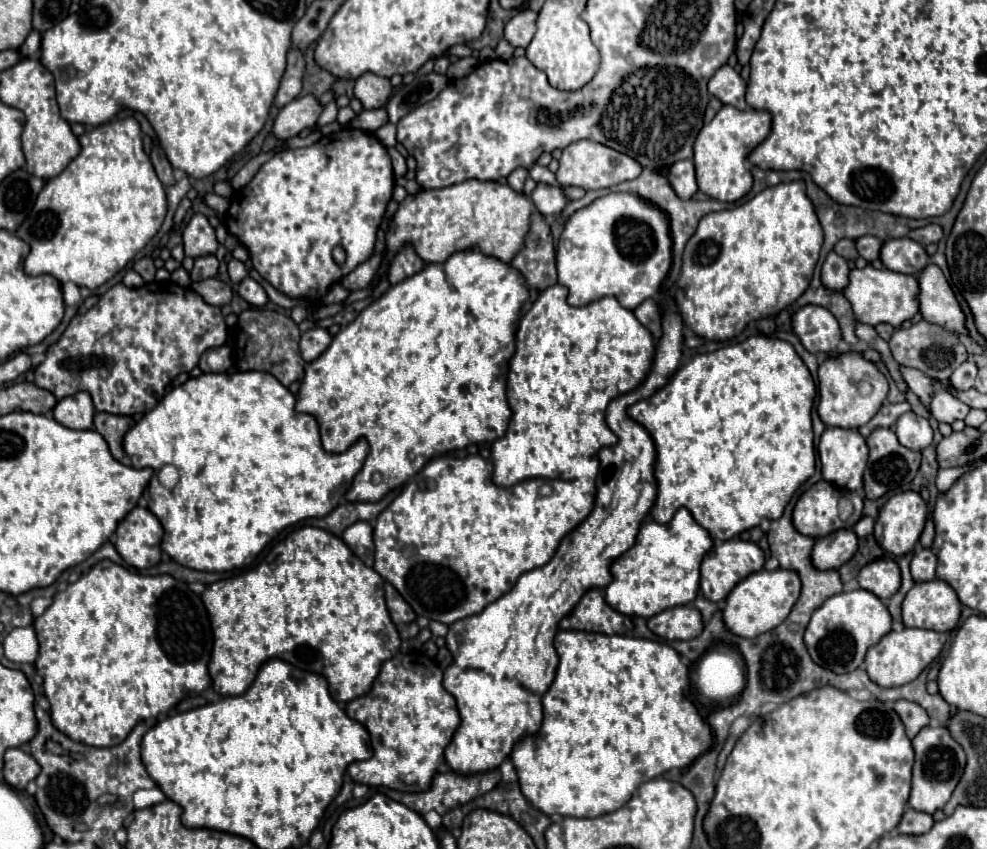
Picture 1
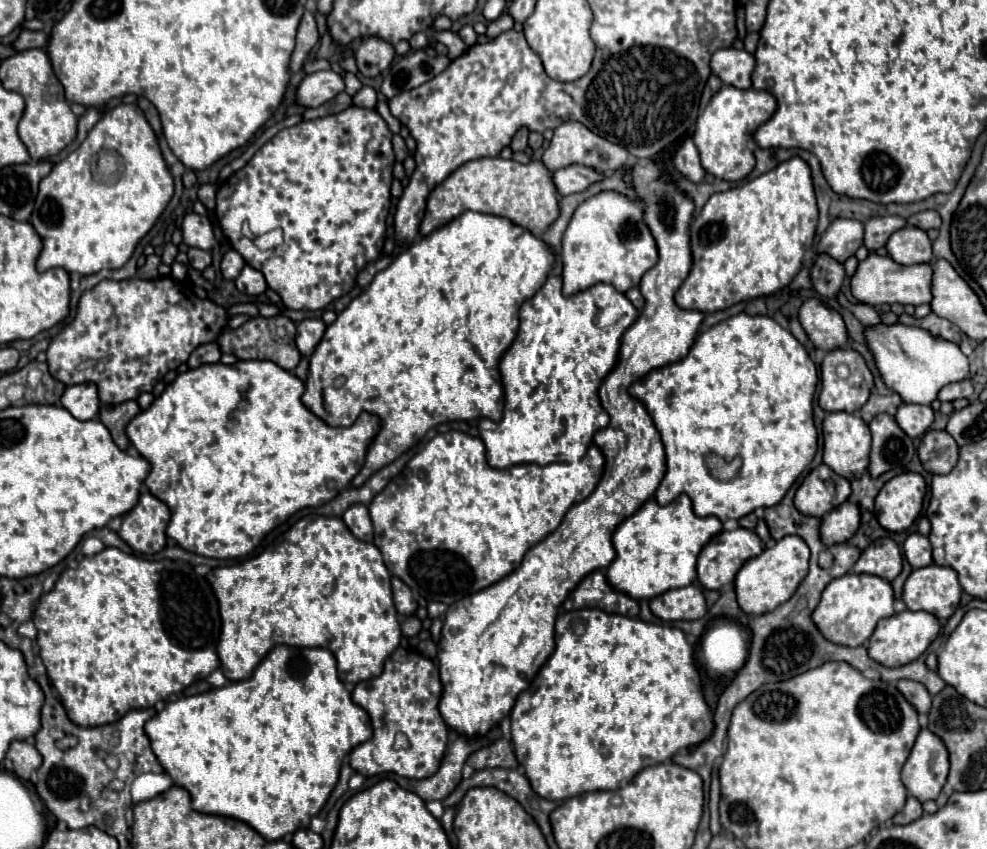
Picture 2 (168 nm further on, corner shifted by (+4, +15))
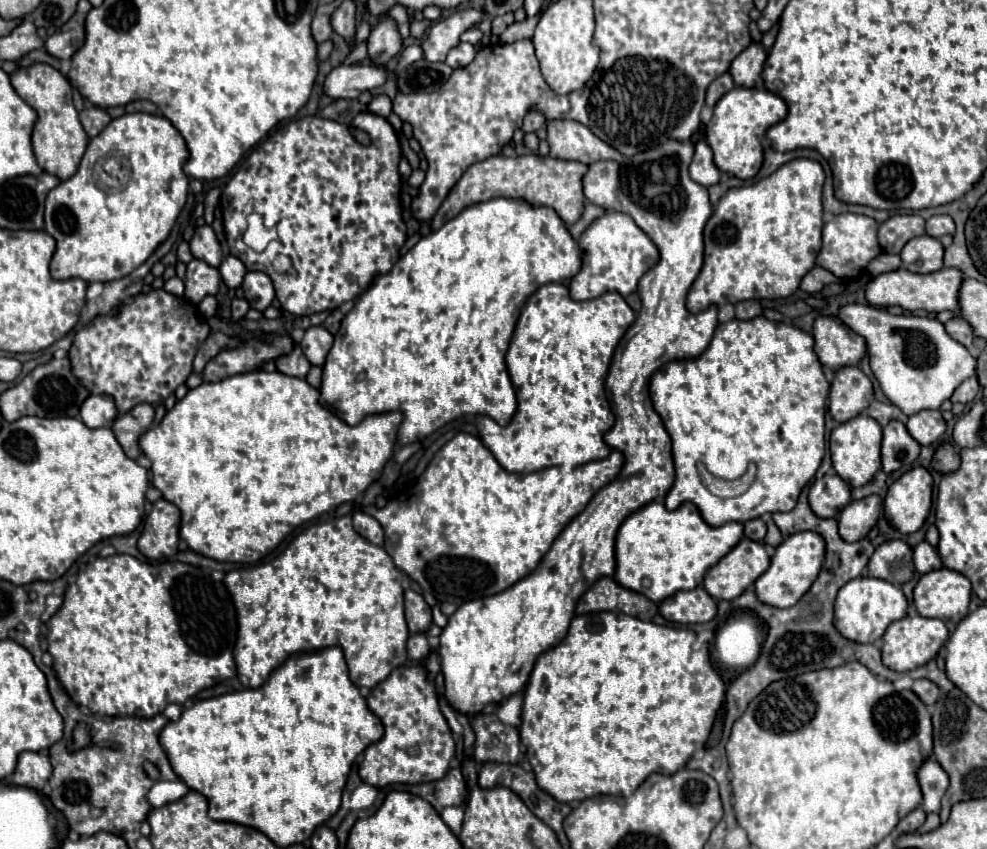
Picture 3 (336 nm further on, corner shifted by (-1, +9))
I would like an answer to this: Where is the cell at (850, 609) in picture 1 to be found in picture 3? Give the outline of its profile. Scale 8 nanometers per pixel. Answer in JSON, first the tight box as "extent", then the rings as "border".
{"extent":[835,576,907,644],"border":[[[861,576],[847,582],[835,600],[835,628],[849,640],[859,644],[869,644],[881,638],[887,626],[895,620],[905,618],[907,614],[907,598],[899,586],[893,586],[881,578]]]}

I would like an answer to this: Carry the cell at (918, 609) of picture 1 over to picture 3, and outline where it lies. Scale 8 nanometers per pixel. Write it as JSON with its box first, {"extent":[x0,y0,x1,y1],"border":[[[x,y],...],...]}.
{"extent":[913,568,971,624],"border":[[[949,568],[933,570],[919,578],[913,598],[921,616],[957,624],[969,612],[971,582]]]}

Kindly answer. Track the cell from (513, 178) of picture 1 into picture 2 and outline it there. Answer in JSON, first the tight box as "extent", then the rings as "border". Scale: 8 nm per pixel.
{"extent":[510,128,528,152],"border":[[[520,128],[520,130],[516,132],[510,148],[512,148],[512,152],[524,152],[524,150],[528,148],[528,130],[526,130],[526,128]]]}

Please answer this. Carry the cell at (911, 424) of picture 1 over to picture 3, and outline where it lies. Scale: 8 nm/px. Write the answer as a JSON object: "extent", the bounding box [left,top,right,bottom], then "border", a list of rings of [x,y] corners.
{"extent":[907,410,947,446],"border":[[[921,410],[907,420],[907,430],[911,430],[911,436],[921,446],[931,446],[947,430],[947,424],[939,410]]]}

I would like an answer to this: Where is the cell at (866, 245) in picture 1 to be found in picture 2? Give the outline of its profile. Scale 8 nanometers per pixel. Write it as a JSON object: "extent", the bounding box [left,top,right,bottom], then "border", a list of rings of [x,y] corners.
{"extent":[864,216,906,252],"border":[[[884,216],[884,218],[870,218],[864,224],[864,246],[874,252],[886,244],[892,232],[906,226],[906,220],[898,216]]]}

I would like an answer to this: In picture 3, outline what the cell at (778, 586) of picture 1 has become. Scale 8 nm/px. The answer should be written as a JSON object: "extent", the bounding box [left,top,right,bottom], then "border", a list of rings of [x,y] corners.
{"extent":[755,532,825,608],"border":[[[797,532],[787,536],[775,550],[771,558],[771,566],[765,574],[761,574],[755,582],[755,592],[761,602],[771,604],[775,608],[789,608],[801,600],[801,596],[811,588],[825,558],[825,540],[817,532]]]}

